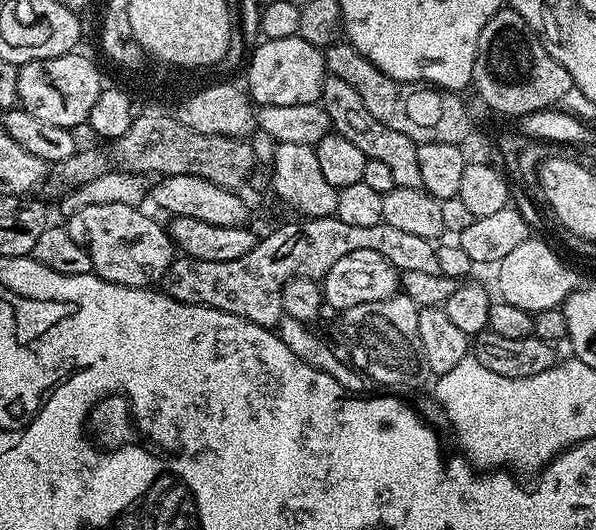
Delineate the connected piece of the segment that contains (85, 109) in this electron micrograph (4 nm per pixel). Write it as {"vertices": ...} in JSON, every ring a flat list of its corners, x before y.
{"vertices":[[80,51,21,65,16,70,16,78,19,108,30,111,30,115,35,115,46,123,54,123,57,127,73,131,79,130,79,125,87,126,88,116,102,88,99,67,90,58,83,57]]}

